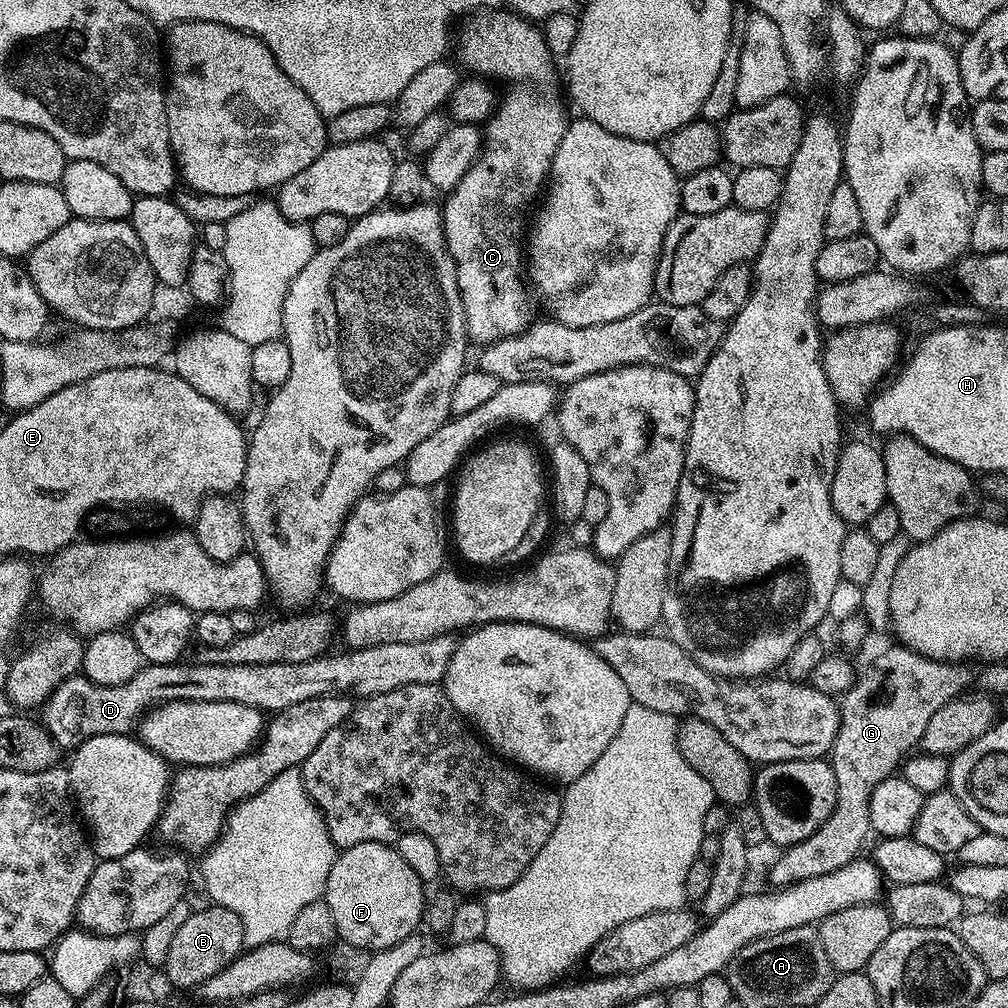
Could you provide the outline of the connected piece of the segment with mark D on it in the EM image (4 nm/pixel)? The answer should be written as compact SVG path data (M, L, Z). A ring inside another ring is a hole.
M455 635L426 638L426 642L390 642L375 644L369 648L353 648L343 650L337 656L325 654L310 662L278 662L277 664L201 664L199 662L181 662L178 664L149 664L130 678L130 682L122 682L118 686L102 686L95 684L83 674L71 676L43 705L42 723L62 750L75 750L82 742L95 736L114 734L127 736L137 727L138 719L158 704L169 704L174 700L194 700L196 702L238 702L251 708L259 708L261 713L275 714L290 706L298 706L298 702L310 702L310 698L323 696L347 696L349 698L367 698L386 694L390 690L398 690L411 684L440 684L446 670L450 666L450 658L458 643Z

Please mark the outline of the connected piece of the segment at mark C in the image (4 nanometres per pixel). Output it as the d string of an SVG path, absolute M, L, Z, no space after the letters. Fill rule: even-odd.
M484 10L473 16L476 17L460 28L459 63L464 63L472 71L469 73L477 77L492 82L501 80L508 89L504 97L499 97L492 115L483 125L480 155L470 170L466 170L462 182L447 193L445 200L448 201L442 204L442 219L444 243L456 263L457 288L469 337L475 343L477 340L480 346L487 346L497 340L505 340L507 336L516 336L533 323L532 304L528 301L529 285L526 283L526 252L522 241L530 224L530 213L549 183L554 154L558 154L558 146L562 146L570 115L564 109L561 81L560 84L556 81L557 61L546 46L543 31L533 21L513 10Z

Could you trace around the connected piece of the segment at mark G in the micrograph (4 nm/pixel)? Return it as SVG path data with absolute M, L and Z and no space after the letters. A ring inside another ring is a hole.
M900 644L886 649L863 668L839 705L839 730L830 753L836 783L834 810L810 838L781 851L784 853L772 864L773 885L818 878L818 874L838 870L861 855L860 847L870 836L870 798L874 790L919 745L934 714L963 693L972 678L965 668L958 662L926 659Z

